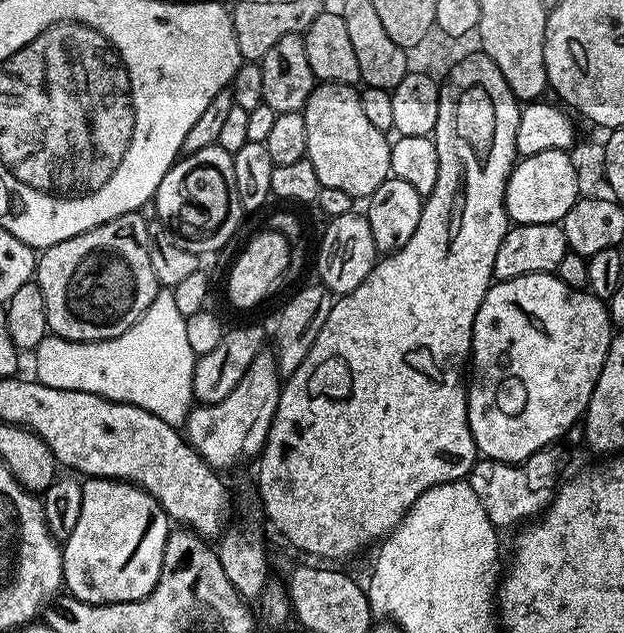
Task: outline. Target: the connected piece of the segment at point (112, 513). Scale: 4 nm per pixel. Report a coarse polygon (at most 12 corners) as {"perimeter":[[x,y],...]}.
{"perimeter":[[88,477],[62,542],[90,605],[157,587],[173,522],[139,485]]}

